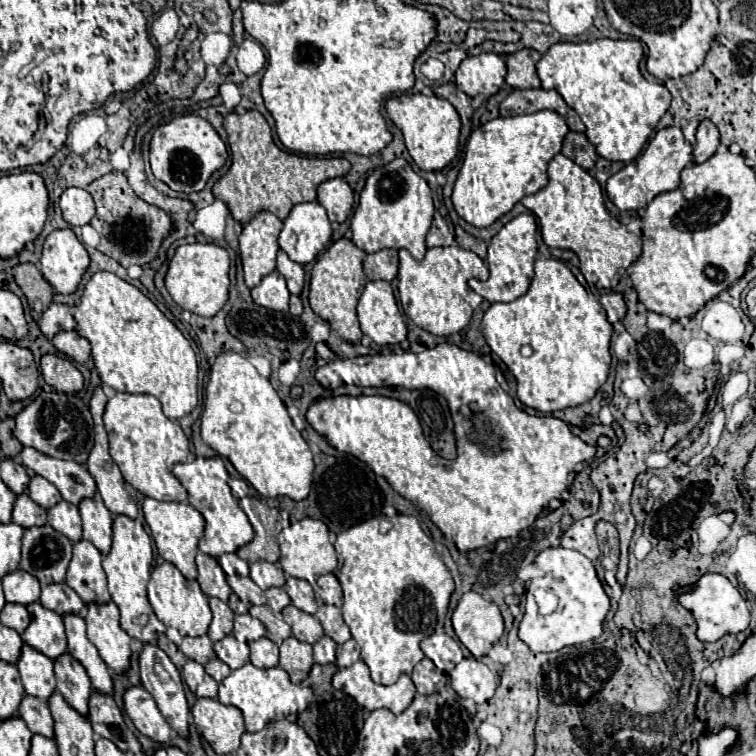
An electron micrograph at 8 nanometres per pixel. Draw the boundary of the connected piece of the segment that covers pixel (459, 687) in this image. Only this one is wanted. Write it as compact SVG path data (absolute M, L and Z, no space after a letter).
M462 659L450 671L450 685L462 699L476 703L488 701L500 683L500 675L478 659Z

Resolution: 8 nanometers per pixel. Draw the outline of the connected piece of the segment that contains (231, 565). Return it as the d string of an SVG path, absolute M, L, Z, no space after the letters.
M234 551L234 553L224 553L216 560L227 576L233 574L249 576L249 565L237 555L237 551Z

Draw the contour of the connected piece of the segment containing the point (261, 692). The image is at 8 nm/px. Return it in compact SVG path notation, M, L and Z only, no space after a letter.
M246 663L244 667L232 671L220 683L220 689L218 689L218 701L222 705L234 705L242 711L248 733L256 733L264 729L270 721L280 721L292 713L302 713L308 707L310 699L312 699L312 689L294 685L282 667L258 669L252 663Z

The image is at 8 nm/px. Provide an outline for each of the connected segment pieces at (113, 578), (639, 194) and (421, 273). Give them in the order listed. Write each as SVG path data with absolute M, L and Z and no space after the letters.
M114 515L112 523L112 547L110 553L104 555L102 567L108 575L108 591L112 601L120 607L120 625L122 629L138 639L138 641L148 641L156 643L158 633L164 633L166 627L158 621L156 613L152 611L152 605L146 595L146 583L150 579L150 567L152 567L152 539L144 531L142 523L138 519L130 519L126 515Z
M664 127L660 129L654 139L648 143L644 153L626 163L618 173L614 173L606 183L606 193L612 199L612 203L622 211L640 211L644 209L656 195L674 191L680 185L680 173L682 169L692 163L692 145L684 139L684 133L680 127Z
M458 245L432 247L426 251L422 261L414 259L406 249L400 249L398 255L398 297L404 313L432 335L452 335L462 331L472 317L472 307L466 303L466 295L470 291L468 279L486 281L489 277L486 263L476 253Z

